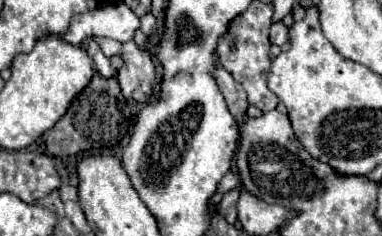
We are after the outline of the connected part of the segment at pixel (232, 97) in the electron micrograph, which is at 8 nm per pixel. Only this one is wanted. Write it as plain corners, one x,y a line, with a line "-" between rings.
217,64
217,72
215,72
215,78
217,78
217,84
227,100
227,106
231,110
231,114
237,118
237,120
243,120
245,118
245,112
249,108
249,102
247,102
247,94
243,90
243,86
239,82
233,80
233,76
221,66

